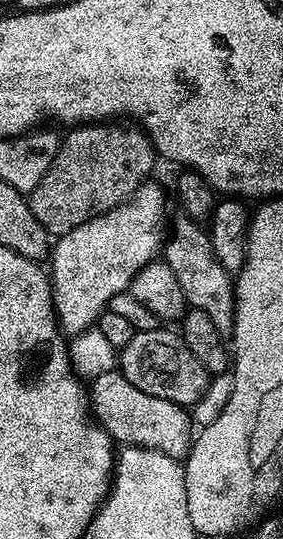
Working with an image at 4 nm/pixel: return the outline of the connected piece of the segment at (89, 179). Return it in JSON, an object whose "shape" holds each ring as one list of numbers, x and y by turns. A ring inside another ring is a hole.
{"shape":[[128,123,77,125,63,134,50,171,42,175,42,183,27,198,34,219,53,238,59,239,74,231,74,227,118,207,149,180,154,158,151,139,143,128,120,124]]}

